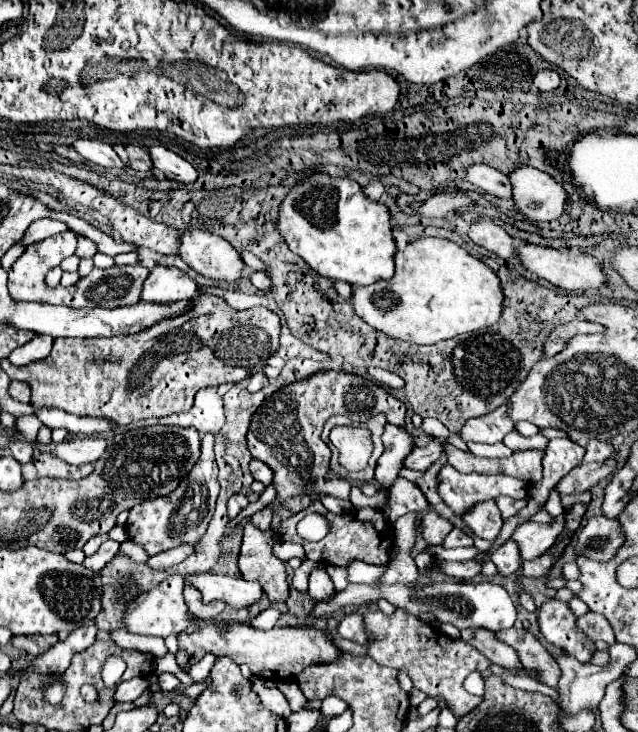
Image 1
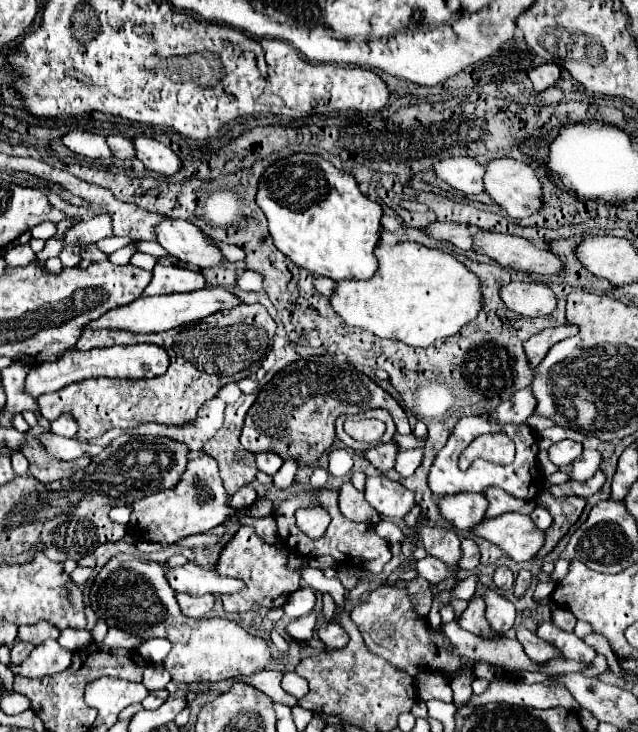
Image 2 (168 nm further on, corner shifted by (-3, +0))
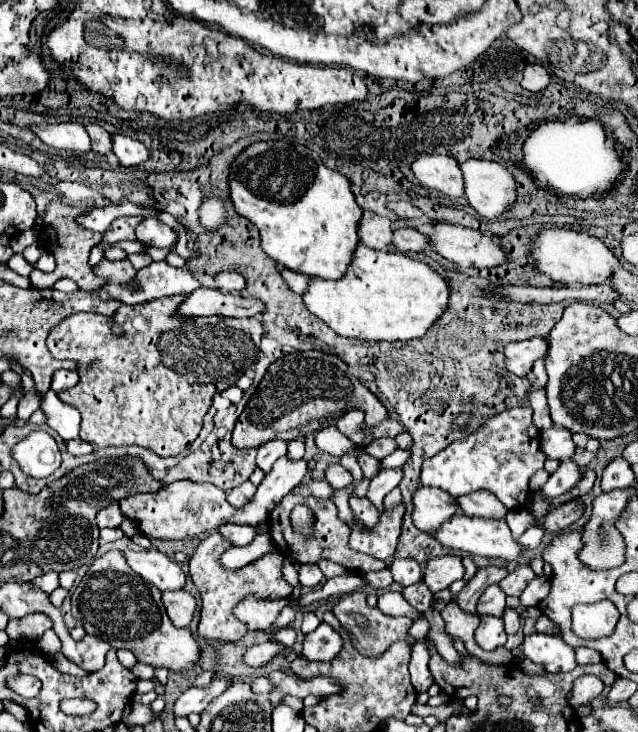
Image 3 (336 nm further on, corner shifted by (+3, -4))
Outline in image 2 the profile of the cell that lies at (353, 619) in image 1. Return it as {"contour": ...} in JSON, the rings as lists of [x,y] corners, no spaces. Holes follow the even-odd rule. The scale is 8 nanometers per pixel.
{"contour":[[[329,622],[329,624],[321,626],[317,630],[317,634],[329,648],[343,648],[349,642],[349,636],[343,630],[343,626],[339,626],[339,622]]]}

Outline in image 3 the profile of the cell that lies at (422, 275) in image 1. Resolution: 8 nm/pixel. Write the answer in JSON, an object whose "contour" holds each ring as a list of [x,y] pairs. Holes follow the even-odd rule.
{"contour":[[[357,246],[353,262],[341,280],[309,278],[303,294],[305,308],[331,330],[357,340],[411,340],[421,338],[445,312],[449,288],[425,262],[401,252],[379,252]]]}

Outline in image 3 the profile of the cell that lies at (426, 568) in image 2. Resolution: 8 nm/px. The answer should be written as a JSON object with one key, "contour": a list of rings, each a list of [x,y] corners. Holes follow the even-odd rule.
{"contour":[[[411,558],[393,560],[389,570],[393,574],[393,580],[397,584],[401,584],[401,586],[411,586],[411,584],[417,584],[417,582],[423,580],[423,568],[421,568],[421,564],[417,564]]]}

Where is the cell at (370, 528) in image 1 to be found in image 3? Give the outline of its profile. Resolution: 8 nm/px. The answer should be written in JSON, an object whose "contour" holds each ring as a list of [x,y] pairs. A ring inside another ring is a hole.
{"contour":[[[287,494],[287,496],[275,506],[275,510],[271,512],[271,516],[269,516],[269,526],[271,526],[271,538],[275,540],[277,548],[283,550],[285,556],[297,560],[299,564],[317,564],[319,560],[325,558],[325,560],[331,560],[331,562],[337,562],[337,564],[345,566],[349,572],[355,572],[355,574],[365,574],[365,572],[381,570],[381,568],[387,566],[385,562],[377,562],[375,558],[371,558],[371,556],[367,556],[367,554],[361,554],[361,552],[355,552],[355,550],[349,548],[349,526],[345,526],[345,522],[339,520],[337,508],[335,508],[335,504],[333,504],[329,498],[303,498],[303,496]],[[297,504],[307,504],[309,510],[311,510],[313,516],[315,516],[313,534],[311,534],[309,538],[293,530],[293,524],[291,524],[291,510],[293,510],[293,506],[297,506]]]}

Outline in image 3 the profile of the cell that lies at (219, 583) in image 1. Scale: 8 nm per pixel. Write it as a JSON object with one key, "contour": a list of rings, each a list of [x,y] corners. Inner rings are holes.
{"contour":[[[125,550],[129,568],[141,574],[145,582],[153,582],[159,590],[181,590],[185,586],[185,574],[167,554],[159,550]]]}

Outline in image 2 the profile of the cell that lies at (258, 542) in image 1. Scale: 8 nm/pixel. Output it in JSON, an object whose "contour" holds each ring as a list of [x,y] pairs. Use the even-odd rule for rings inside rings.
{"contour":[[[241,526],[235,538],[225,546],[225,550],[221,552],[219,564],[217,564],[217,572],[221,572],[221,576],[239,578],[245,582],[245,590],[241,590],[239,594],[223,596],[225,612],[247,612],[247,610],[255,610],[257,606],[281,608],[287,602],[289,594],[301,588],[301,574],[287,570],[287,552],[275,548],[273,544],[263,542],[255,534],[255,530],[251,530],[251,526],[249,528]]]}

